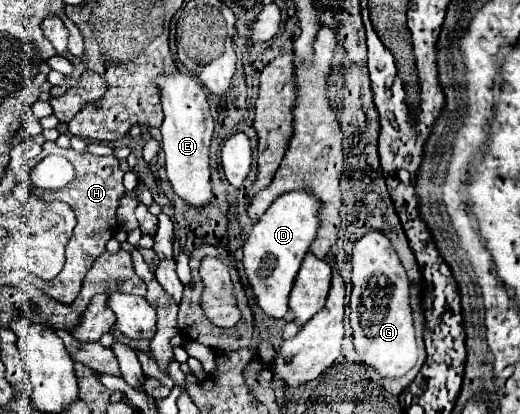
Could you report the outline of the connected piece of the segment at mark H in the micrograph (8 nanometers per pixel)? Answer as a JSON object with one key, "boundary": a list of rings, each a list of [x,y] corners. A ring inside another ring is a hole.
{"boundary":[[[45,142],[41,154],[37,158],[33,158],[31,162],[27,162],[27,164],[39,164],[49,154],[65,156],[75,166],[75,180],[69,182],[67,186],[59,188],[57,192],[37,192],[37,194],[43,200],[59,198],[59,200],[67,202],[73,208],[75,216],[77,216],[77,224],[75,224],[75,230],[73,230],[73,238],[67,244],[67,260],[65,260],[63,270],[49,282],[45,282],[41,278],[33,278],[31,284],[37,286],[39,290],[43,290],[53,300],[59,300],[63,304],[71,304],[75,300],[75,296],[79,294],[79,290],[81,290],[81,282],[83,282],[87,270],[91,268],[95,258],[105,252],[105,244],[111,240],[113,230],[117,230],[115,212],[119,208],[119,200],[125,194],[123,172],[119,168],[119,160],[115,156],[81,154],[81,152],[75,152],[73,148],[59,148],[55,142]]]}

